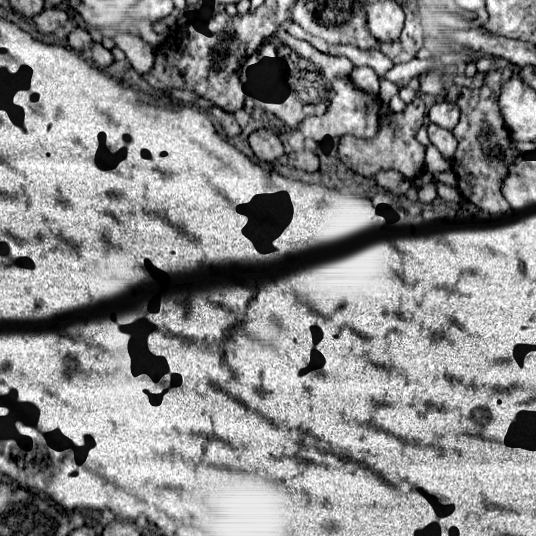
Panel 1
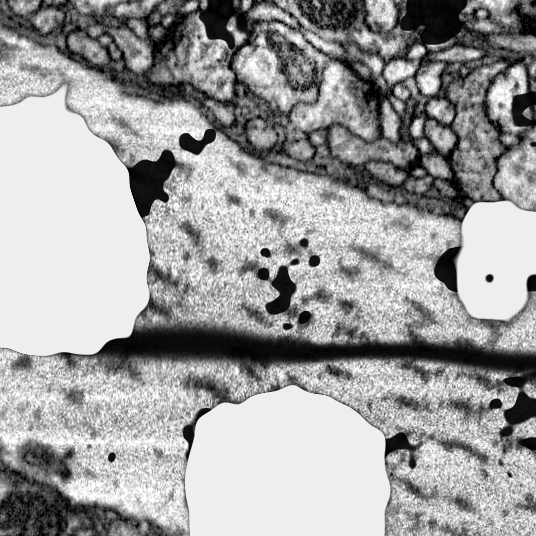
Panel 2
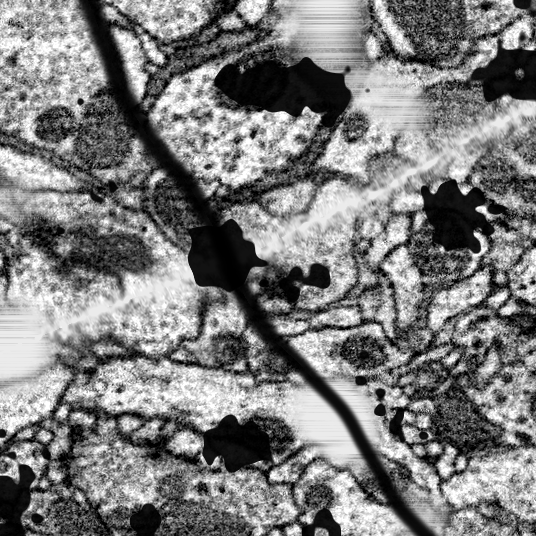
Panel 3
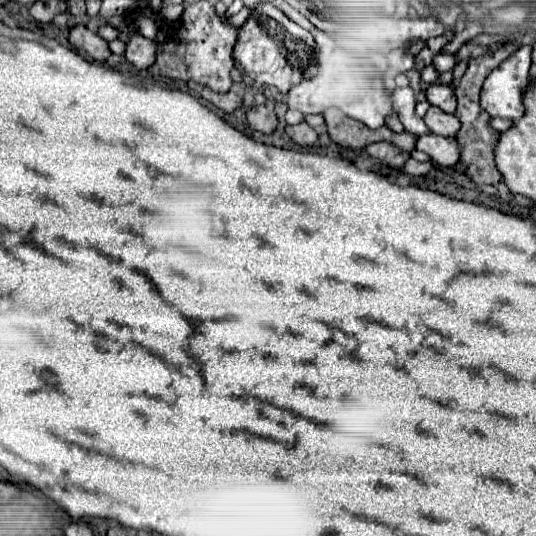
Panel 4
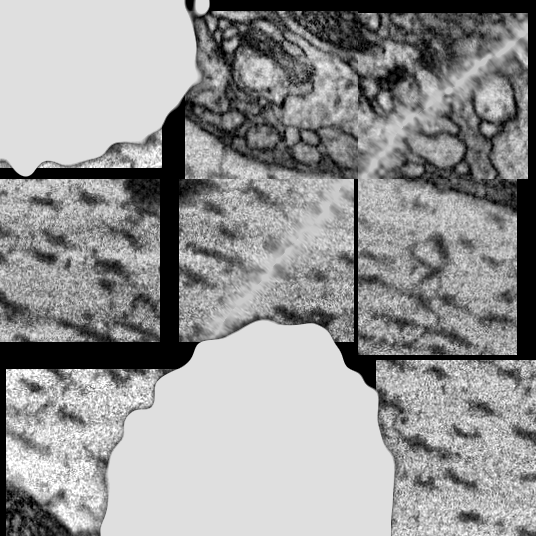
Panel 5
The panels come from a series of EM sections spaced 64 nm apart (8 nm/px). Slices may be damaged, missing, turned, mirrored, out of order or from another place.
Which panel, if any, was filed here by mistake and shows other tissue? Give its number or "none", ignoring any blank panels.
3

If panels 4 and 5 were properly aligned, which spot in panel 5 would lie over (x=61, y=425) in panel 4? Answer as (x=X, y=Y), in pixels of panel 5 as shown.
(x=60, y=444)

